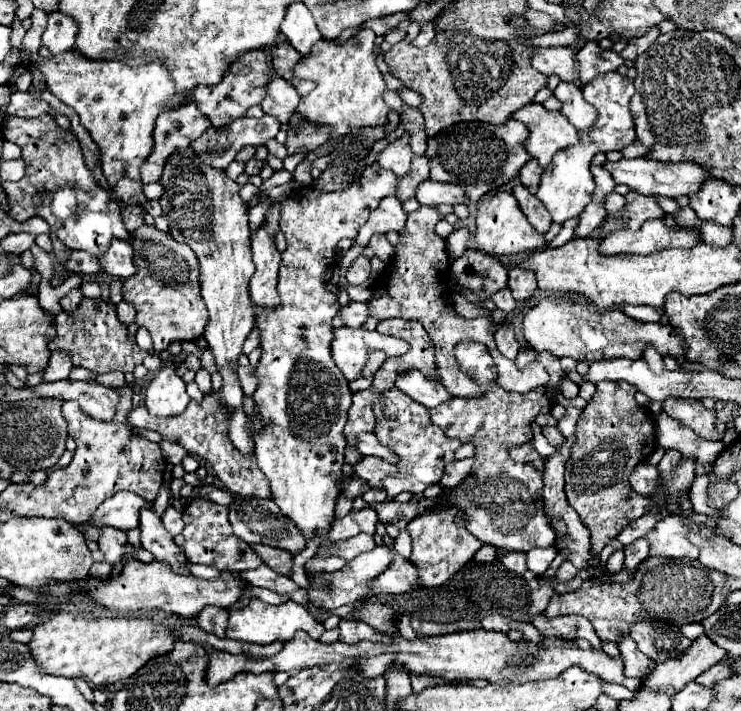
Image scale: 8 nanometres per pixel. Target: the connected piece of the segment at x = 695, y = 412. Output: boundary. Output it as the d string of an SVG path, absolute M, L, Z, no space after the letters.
M665 399L663 409L673 419L691 427L699 437L711 439L711 441L723 439L723 435L715 431L715 421L717 421L715 411L705 409L701 401L695 401L695 399Z

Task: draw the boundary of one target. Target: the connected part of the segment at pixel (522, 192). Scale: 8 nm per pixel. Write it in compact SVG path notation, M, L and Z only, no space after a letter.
M517 183L513 187L513 195L517 197L519 205L521 205L521 211L525 213L525 217L529 219L529 223L539 231L539 233L547 233L549 227L551 227L551 215L549 211L543 207L543 203L533 195L529 193L529 189L521 183Z

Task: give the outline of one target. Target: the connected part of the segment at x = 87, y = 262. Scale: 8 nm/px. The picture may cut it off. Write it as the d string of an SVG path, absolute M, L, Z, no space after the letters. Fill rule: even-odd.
M71 251L71 257L65 265L65 269L69 273L87 273L87 275L95 275L95 273L101 273L103 267L101 267L101 259L95 255L87 255L83 251Z

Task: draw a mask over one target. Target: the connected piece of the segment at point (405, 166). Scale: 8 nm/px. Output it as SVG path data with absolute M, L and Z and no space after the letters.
M403 135L395 143L391 143L385 151L377 155L377 163L383 169L393 171L397 177L403 177L409 173L411 167L411 147L409 147L409 135Z

